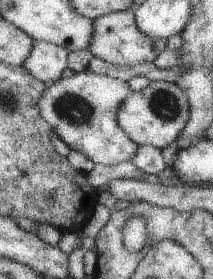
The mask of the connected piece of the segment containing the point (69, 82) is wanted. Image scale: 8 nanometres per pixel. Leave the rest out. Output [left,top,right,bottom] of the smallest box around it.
[39,72,139,166]

